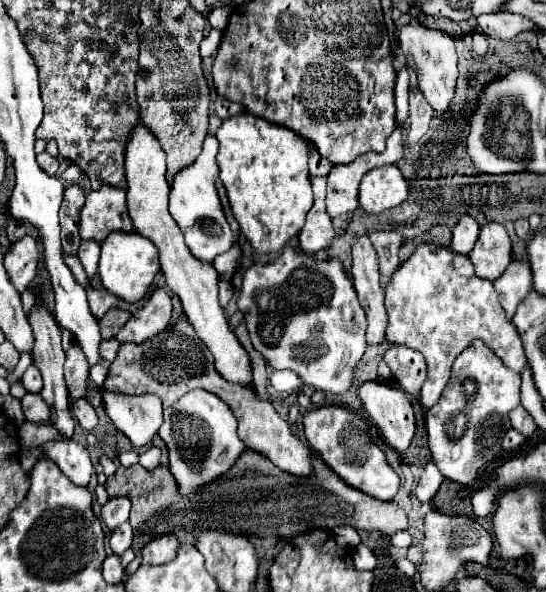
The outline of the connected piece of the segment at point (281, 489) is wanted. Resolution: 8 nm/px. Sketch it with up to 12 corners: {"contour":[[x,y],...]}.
{"contour":[[246,449],[186,499],[170,469],[118,467],[136,559],[156,535],[222,529],[292,539],[312,527],[408,529],[394,501]]}

